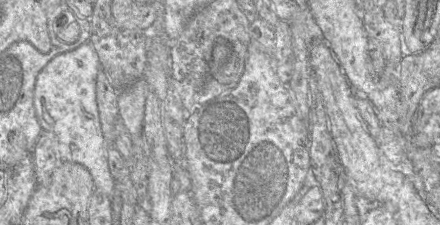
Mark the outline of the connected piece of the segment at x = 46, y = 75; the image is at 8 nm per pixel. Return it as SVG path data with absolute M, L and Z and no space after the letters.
M89 41L75 50L55 56L37 75L34 89L34 108L42 133L51 139L59 162L66 161L83 165L91 174L94 190L111 197L115 180L108 166L107 141L103 136L96 99L96 79L101 68L99 56Z

